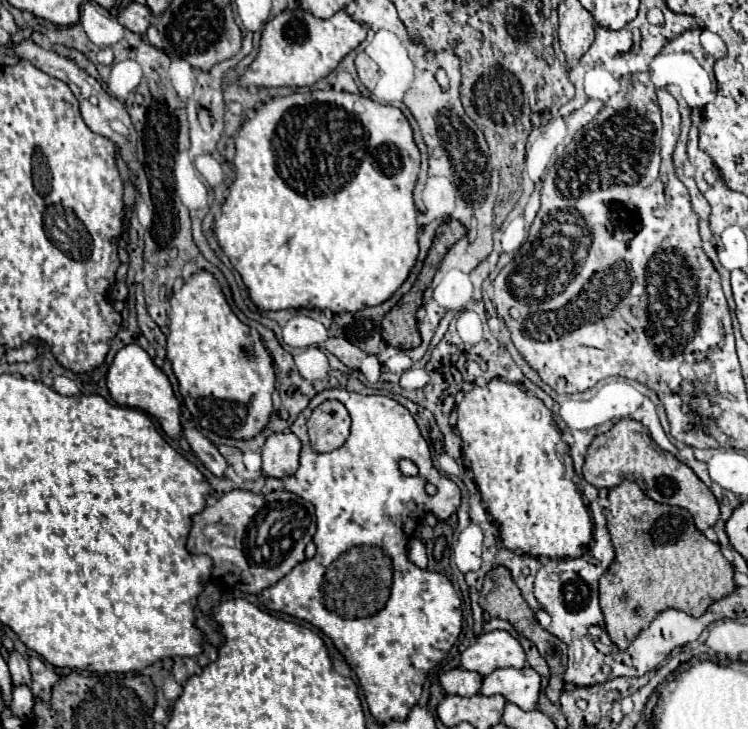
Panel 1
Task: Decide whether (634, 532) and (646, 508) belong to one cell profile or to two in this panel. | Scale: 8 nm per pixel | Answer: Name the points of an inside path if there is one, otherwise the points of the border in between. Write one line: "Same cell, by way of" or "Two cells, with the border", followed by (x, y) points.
Same cell, by way of (647, 523)

